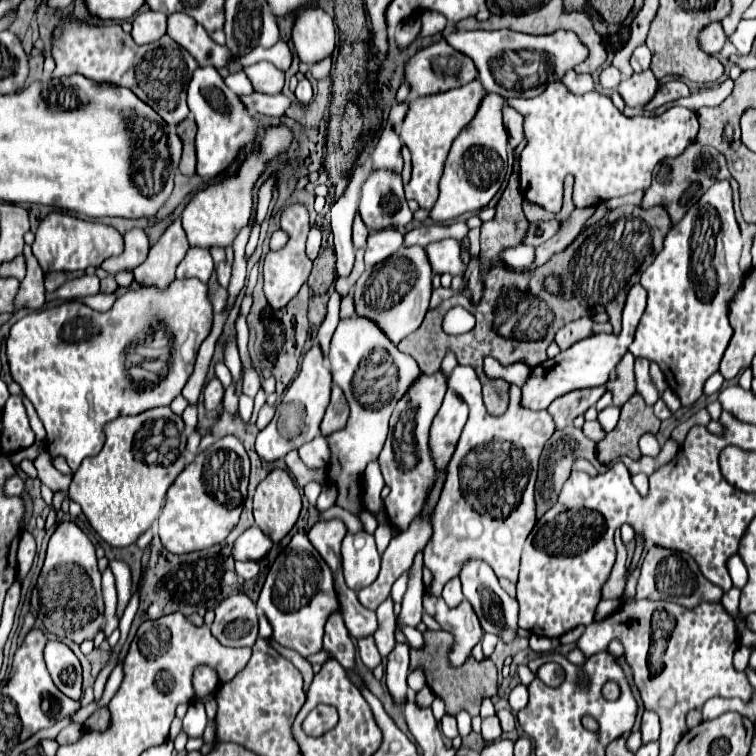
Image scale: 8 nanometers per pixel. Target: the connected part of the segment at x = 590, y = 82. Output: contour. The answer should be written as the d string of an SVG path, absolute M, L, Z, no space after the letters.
M575 71L567 73L561 81L563 81L563 83L567 85L567 89L569 89L571 93L575 93L575 95L591 93L591 91L597 89L597 83L595 83L595 79L593 79L591 75L579 75L579 73L575 73Z

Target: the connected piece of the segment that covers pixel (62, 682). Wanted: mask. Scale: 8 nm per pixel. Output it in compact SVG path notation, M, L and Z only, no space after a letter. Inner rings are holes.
M53 639L45 647L45 663L53 683L67 697L81 699L81 663L77 655L59 639Z

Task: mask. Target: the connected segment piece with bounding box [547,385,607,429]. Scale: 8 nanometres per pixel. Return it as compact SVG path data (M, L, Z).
M601 385L601 387L593 387L593 389L577 389L577 391L565 393L565 395L557 397L557 399L547 407L547 411L553 415L557 429L563 429L563 427L567 427L577 415L585 413L591 405L595 405L605 391L607 391L605 385Z

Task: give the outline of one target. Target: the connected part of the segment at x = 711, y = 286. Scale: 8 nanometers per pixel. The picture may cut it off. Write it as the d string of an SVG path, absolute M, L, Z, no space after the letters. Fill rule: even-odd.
M719 181L687 211L679 223L673 225L665 237L663 251L641 273L641 285L647 291L647 309L629 351L635 357L645 357L659 363L667 375L669 387L677 393L685 407L693 405L703 395L703 385L715 371L719 371L719 361L731 339L733 329L729 325L729 309L744 278L739 266L742 245L740 228L733 213L729 181Z

